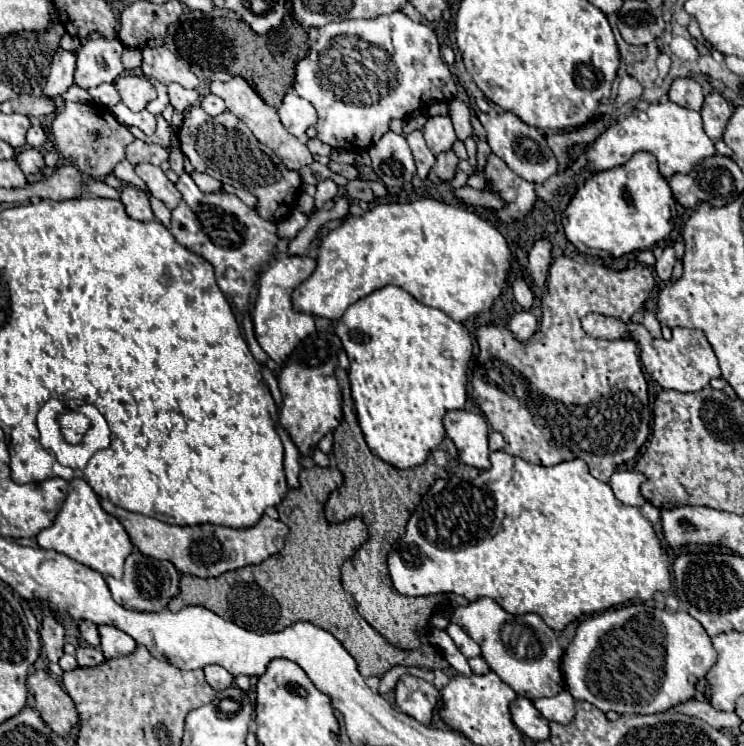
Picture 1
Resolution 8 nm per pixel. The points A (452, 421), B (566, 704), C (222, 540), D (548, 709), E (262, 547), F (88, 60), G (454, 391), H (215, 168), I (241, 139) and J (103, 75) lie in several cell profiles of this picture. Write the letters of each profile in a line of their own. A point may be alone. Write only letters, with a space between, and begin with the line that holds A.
A
B D
C E
F J
G
H I

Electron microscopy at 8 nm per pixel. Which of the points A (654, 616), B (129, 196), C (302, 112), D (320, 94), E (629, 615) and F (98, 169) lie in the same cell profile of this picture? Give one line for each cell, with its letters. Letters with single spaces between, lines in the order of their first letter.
A E
B
C
D
F

